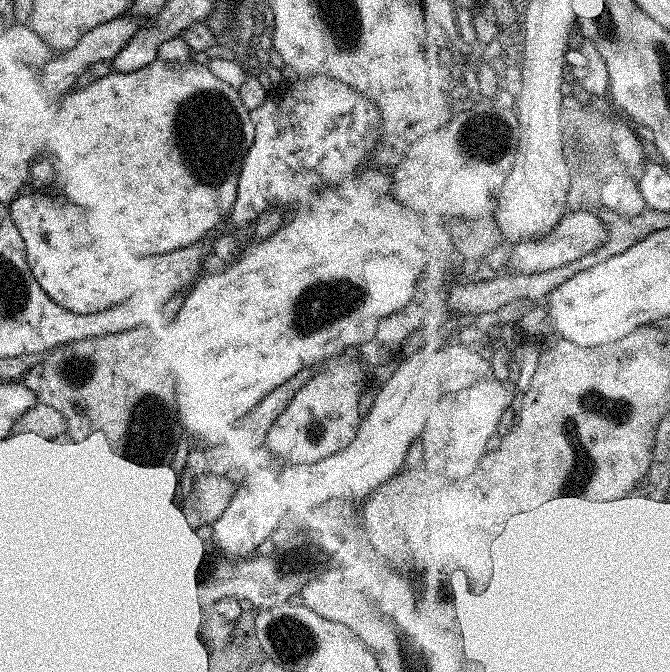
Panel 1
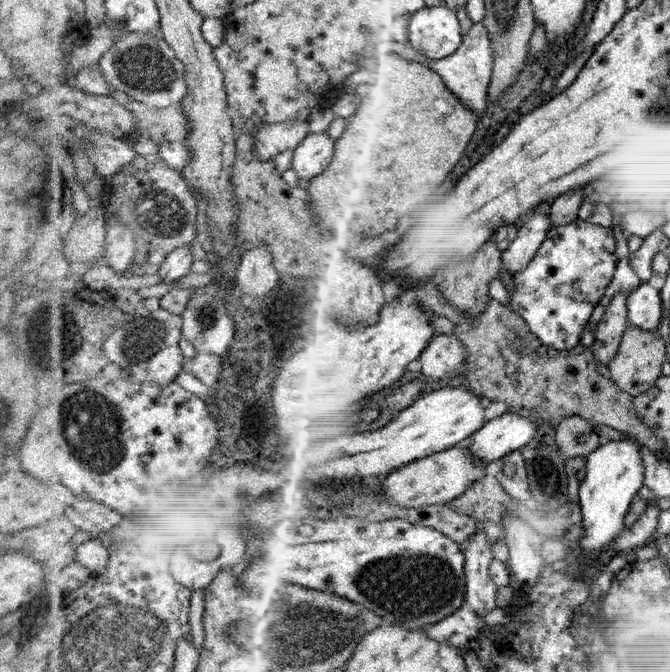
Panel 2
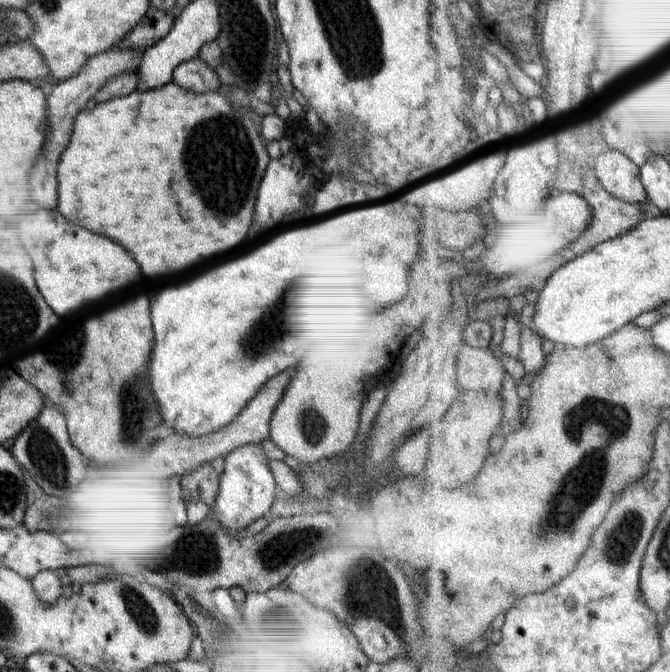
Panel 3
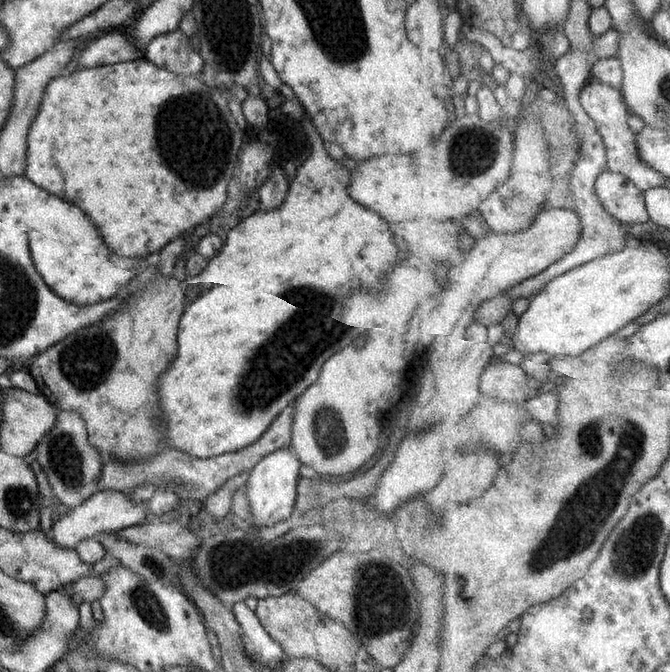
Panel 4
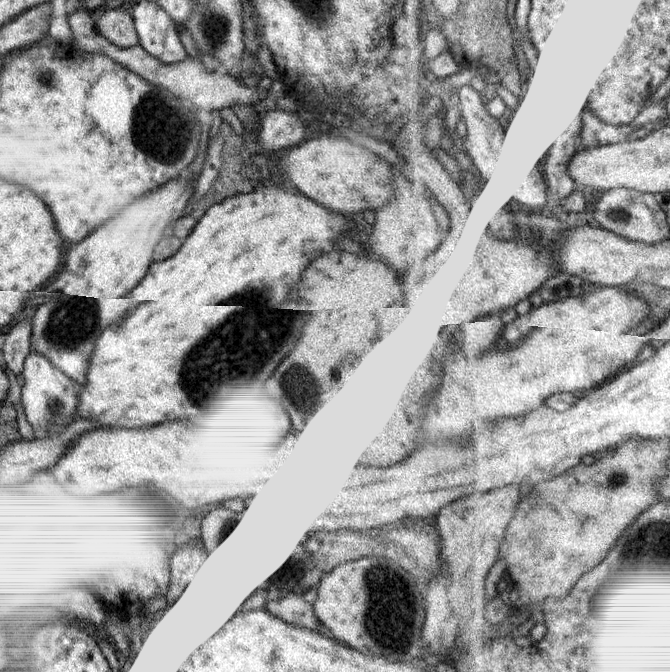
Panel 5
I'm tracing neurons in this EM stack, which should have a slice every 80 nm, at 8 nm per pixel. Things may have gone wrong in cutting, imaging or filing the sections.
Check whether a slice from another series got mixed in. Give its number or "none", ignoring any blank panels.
2

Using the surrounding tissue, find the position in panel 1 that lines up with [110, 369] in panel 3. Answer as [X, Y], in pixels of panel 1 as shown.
[123, 392]

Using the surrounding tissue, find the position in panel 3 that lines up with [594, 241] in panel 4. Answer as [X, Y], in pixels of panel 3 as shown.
[596, 224]

